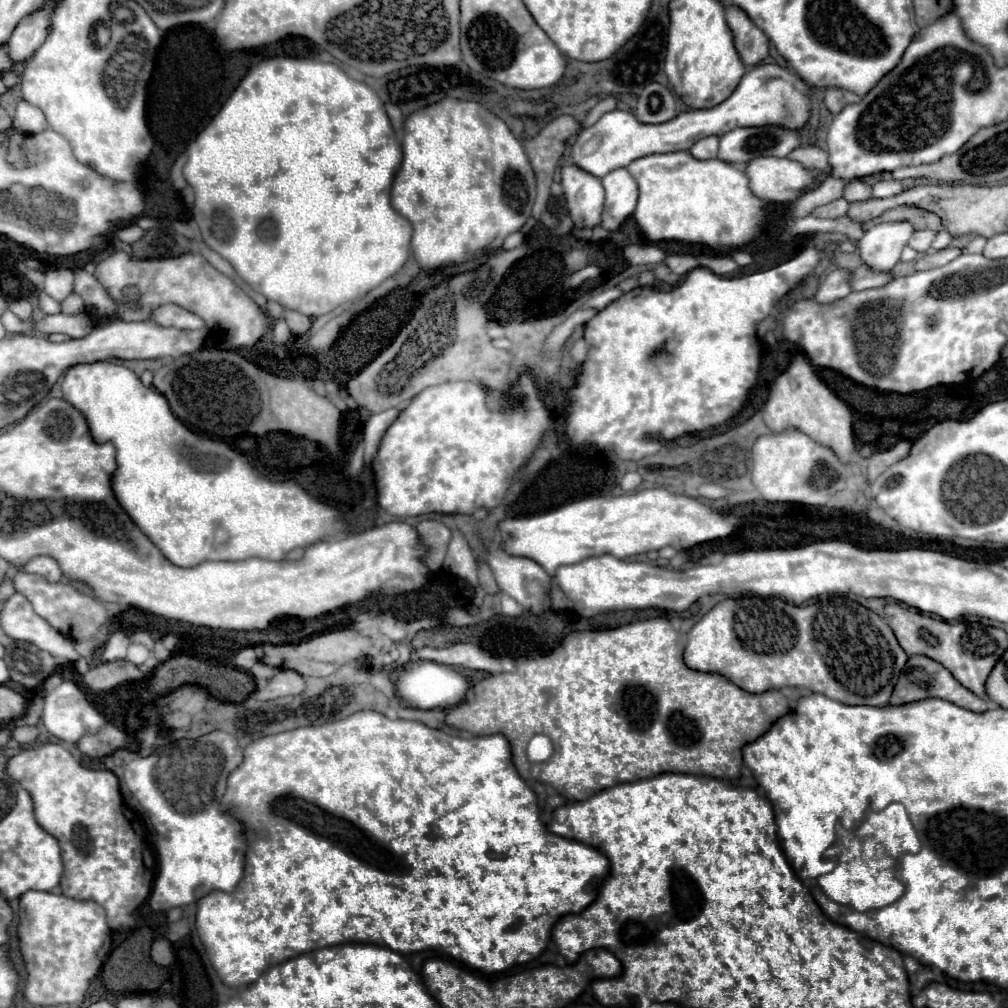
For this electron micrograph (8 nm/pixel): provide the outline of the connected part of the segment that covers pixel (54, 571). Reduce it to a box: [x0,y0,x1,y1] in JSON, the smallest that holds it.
[22,556,62,580]

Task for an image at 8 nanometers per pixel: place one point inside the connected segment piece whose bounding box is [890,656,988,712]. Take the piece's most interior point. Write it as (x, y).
(923, 677)

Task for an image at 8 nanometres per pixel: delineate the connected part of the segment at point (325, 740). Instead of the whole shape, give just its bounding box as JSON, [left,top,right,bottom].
[198,710,608,988]

